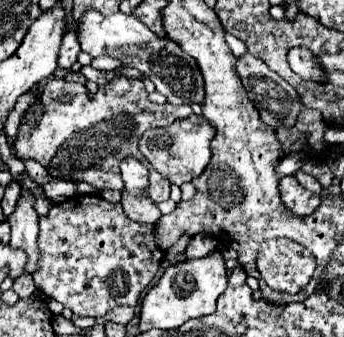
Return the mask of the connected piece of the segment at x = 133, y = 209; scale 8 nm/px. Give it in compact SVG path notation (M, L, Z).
M130 156L122 160L120 172L124 180L122 208L124 212L128 212L128 218L142 224L156 222L162 212L158 210L156 202L152 202L148 196L148 170L136 158Z

